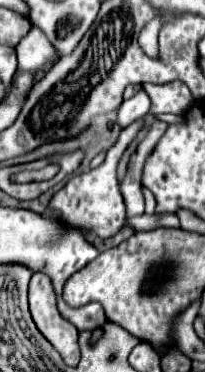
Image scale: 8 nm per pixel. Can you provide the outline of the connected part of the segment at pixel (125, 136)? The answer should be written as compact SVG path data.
M135 121L129 127L125 127L121 131L119 141L109 149L109 155L107 155L103 165L99 165L97 169L93 169L89 173L71 177L67 181L67 185L53 195L53 199L49 201L49 209L53 213L57 213L57 219L61 223L65 223L67 227L81 229L81 231L93 231L101 239L113 237L125 225L125 203L123 203L123 197L121 197L121 191L119 191L117 163L119 163L119 157L123 155L123 151L127 149L127 145L137 135L139 127L141 127L139 121Z

